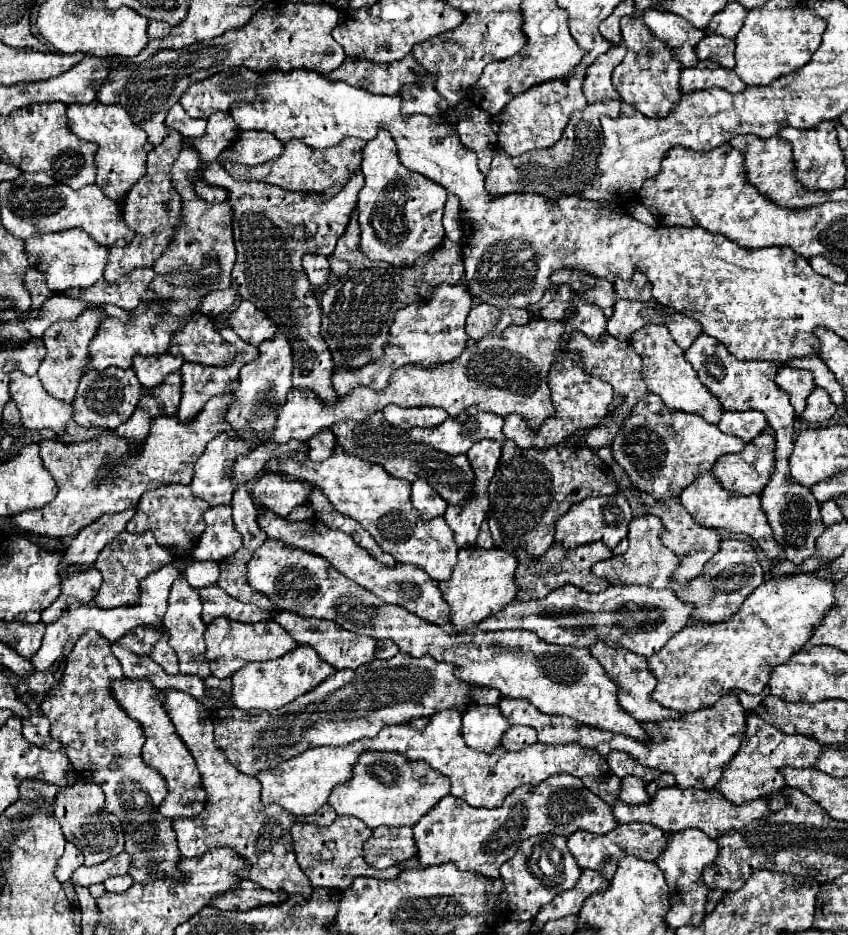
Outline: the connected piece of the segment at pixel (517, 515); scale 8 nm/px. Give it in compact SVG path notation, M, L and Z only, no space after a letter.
M506 440L500 464L488 486L488 524L492 540L496 548L506 552L524 548L528 560L536 562L552 546L554 524L560 516L584 498L616 494L616 490L614 470L588 446L564 442L550 450L518 450L514 442Z

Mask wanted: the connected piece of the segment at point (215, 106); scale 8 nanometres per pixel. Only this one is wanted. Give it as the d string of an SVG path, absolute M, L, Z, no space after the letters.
M252 70L218 72L206 80L192 82L180 104L192 118L210 118L214 112L228 112L232 102L254 100L260 74Z

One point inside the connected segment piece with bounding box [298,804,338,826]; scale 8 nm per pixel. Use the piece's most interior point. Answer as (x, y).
(325, 816)

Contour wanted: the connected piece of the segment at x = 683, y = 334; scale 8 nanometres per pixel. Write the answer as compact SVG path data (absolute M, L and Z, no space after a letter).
M684 314L666 316L666 326L674 340L678 342L678 346L682 346L682 350L688 350L692 342L698 338L698 334L702 334L702 326L692 318L686 318Z

